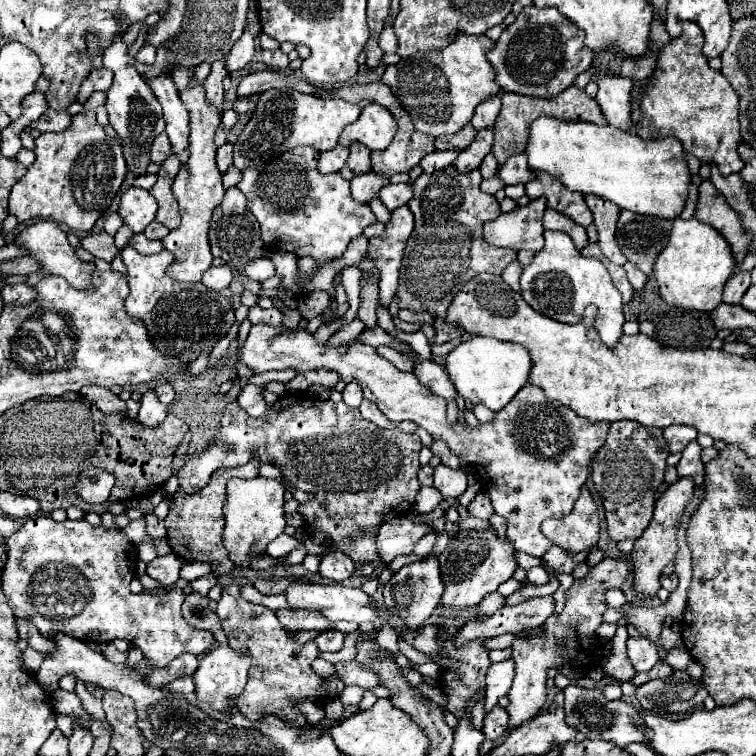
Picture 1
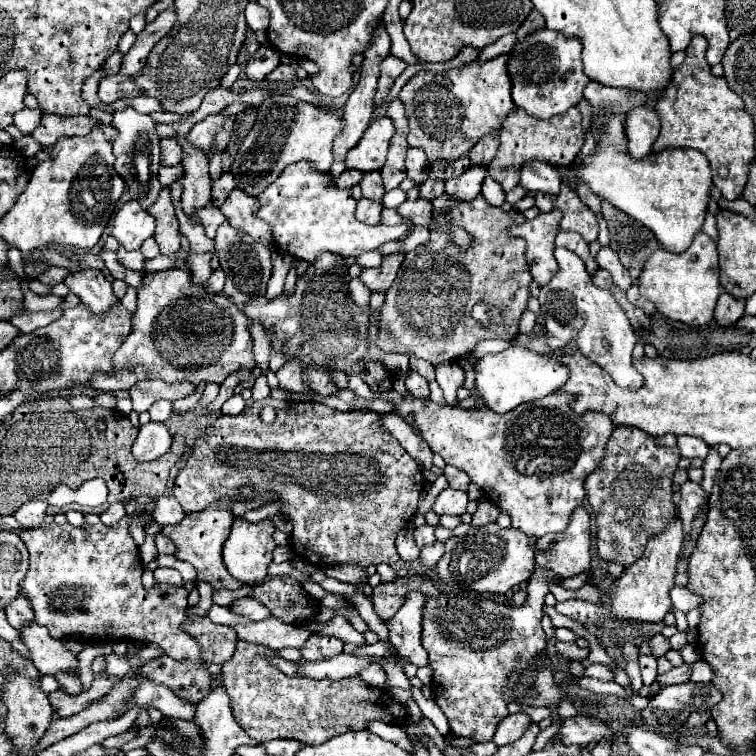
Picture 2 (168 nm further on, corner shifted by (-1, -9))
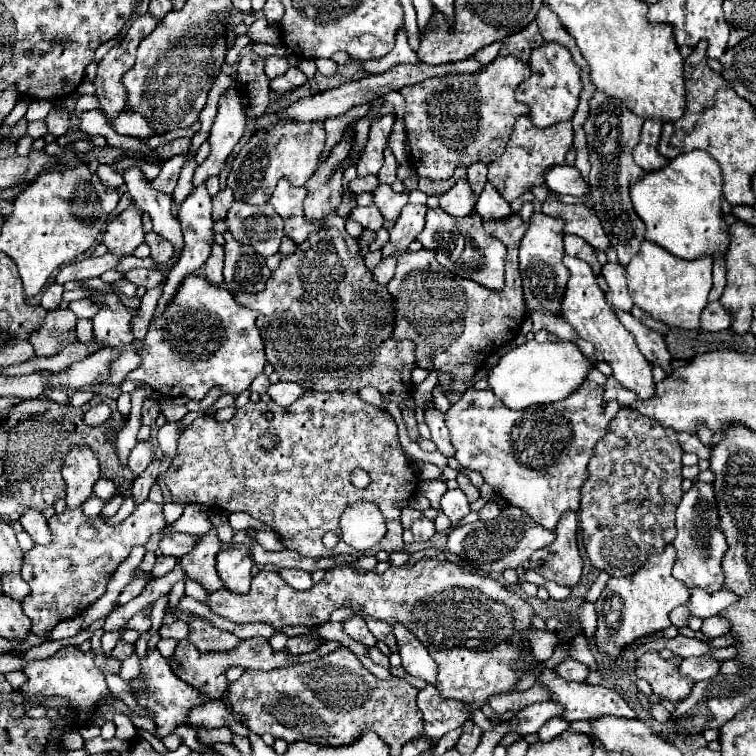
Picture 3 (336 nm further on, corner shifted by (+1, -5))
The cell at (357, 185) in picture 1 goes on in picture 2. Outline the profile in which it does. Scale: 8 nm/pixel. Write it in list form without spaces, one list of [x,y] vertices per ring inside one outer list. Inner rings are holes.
[[[361,198],[357,202],[357,210],[355,210],[355,218],[363,224],[369,224],[369,226],[375,226],[375,224],[381,224],[381,204],[373,202],[373,200],[367,200],[367,198]]]

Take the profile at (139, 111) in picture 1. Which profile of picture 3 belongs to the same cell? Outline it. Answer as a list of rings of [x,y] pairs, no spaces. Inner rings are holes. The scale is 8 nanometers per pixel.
[[[139,166],[123,170],[123,180],[125,180],[125,186],[127,186],[131,198],[135,200],[135,204],[151,216],[155,232],[159,232],[159,234],[163,234],[163,238],[171,240],[175,250],[181,250],[183,234],[181,234],[181,226],[179,226],[177,218],[173,218],[173,214],[171,214],[171,196],[161,190],[155,190],[151,186],[151,180],[145,178],[145,174],[141,172]]]

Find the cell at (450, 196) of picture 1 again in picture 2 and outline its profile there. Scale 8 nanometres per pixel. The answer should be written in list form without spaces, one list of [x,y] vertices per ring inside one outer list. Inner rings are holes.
[[[447,194],[435,198],[433,202],[433,224],[435,230],[431,232],[431,238],[425,246],[419,246],[415,252],[409,252],[397,272],[395,282],[391,284],[389,292],[385,294],[385,302],[379,312],[379,334],[377,334],[377,346],[383,352],[397,352],[397,354],[413,354],[417,358],[427,360],[433,366],[439,366],[443,362],[457,362],[465,356],[469,356],[479,340],[487,338],[503,338],[513,340],[519,332],[519,320],[521,314],[527,310],[529,302],[529,284],[531,274],[529,266],[525,262],[525,240],[517,236],[509,236],[507,228],[525,222],[525,216],[521,212],[505,212],[501,208],[495,208],[485,202],[483,196],[477,196],[473,202],[457,202],[451,200]],[[463,226],[473,236],[473,248],[463,252],[451,242],[449,228]],[[485,300],[489,304],[489,326],[477,324],[477,320],[471,318],[471,310],[477,302]]]

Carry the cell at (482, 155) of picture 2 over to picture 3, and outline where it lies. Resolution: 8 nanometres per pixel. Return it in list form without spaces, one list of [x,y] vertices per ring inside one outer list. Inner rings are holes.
[[[473,162],[469,168],[467,168],[467,180],[473,188],[473,192],[479,196],[485,182],[487,182],[487,164],[485,162]]]

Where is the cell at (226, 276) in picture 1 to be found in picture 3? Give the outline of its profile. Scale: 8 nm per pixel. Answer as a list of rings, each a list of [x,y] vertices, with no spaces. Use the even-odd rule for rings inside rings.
[[[213,244],[211,256],[205,262],[205,274],[211,284],[215,286],[223,284],[223,248],[219,244]]]

